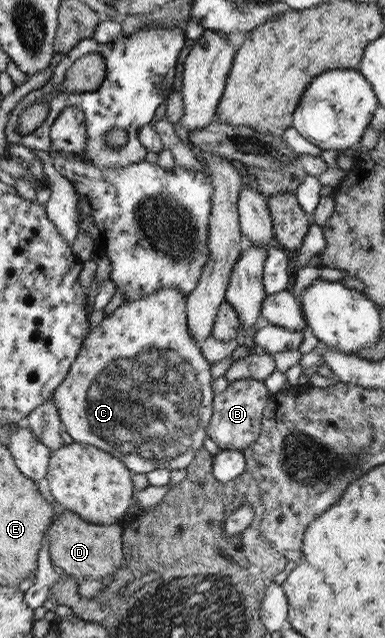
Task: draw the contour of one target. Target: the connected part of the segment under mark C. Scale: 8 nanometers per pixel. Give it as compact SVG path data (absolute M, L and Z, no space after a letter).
M159 289L151 295L143 297L138 301L124 301L110 315L106 315L102 322L96 326L88 337L84 338L83 347L76 356L75 363L71 365L63 383L55 389L54 403L58 409L62 429L68 432L75 443L87 444L102 449L105 453L112 454L123 463L132 473L148 474L154 469L178 470L186 469L192 459L206 440L206 425L212 417L212 397L214 391L210 387L210 363L206 361L194 337L191 336L190 323L187 321L187 298L179 292L179 289Z

